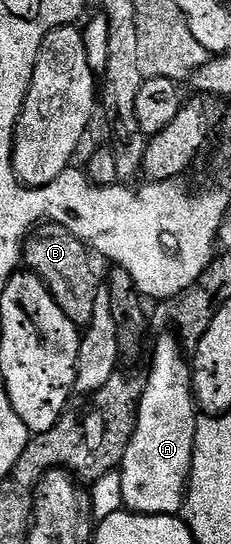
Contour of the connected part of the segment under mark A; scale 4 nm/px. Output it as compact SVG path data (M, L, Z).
M172 336L162 337L152 352L134 438L130 438L130 446L126 446L121 469L123 507L147 516L177 515L185 507L192 474L198 405L192 393L189 357L184 357L181 341Z

